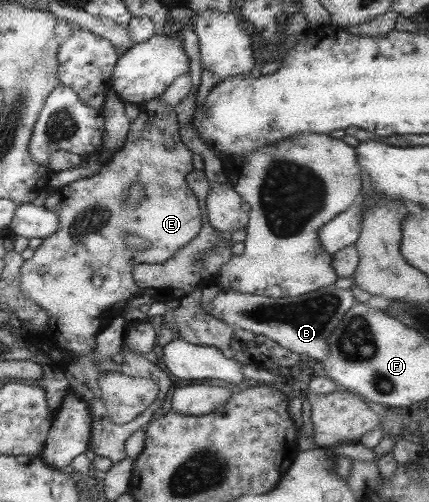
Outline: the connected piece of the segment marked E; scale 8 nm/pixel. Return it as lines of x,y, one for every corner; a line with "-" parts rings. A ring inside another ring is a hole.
159,96
139,107
136,120
130,121
125,143
111,156
107,165
101,166
95,175
75,179
58,191
50,192
43,207
57,215
59,227
55,233
43,238
32,256
21,264
19,291
22,297
47,313
46,330
51,335
53,346
76,357
90,353
98,333
114,317
123,315
126,302
138,295
138,287
131,278
133,265
163,263
199,233
205,216
186,181
187,174
193,169
192,153
179,140
175,110
162,105
-
131,183
141,183
142,201
126,207
-
127,235
143,237
147,248
140,253
129,250
125,244

